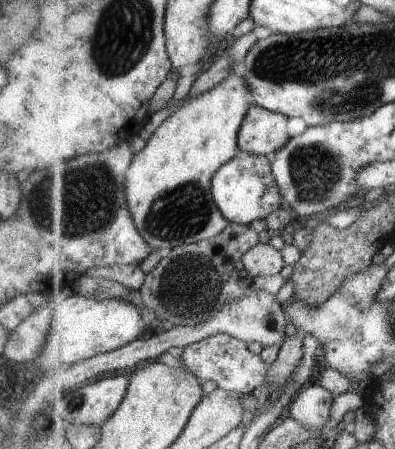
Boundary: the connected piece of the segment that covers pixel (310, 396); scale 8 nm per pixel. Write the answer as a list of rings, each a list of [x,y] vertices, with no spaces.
[[[317,381],[304,386],[292,399],[289,415],[300,422],[300,425],[308,429],[320,429],[326,431],[330,413],[337,396],[324,389]]]

